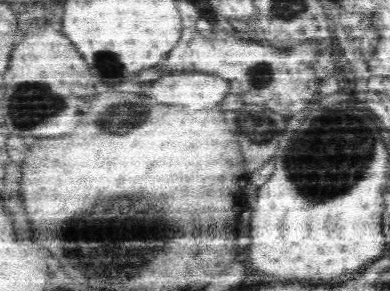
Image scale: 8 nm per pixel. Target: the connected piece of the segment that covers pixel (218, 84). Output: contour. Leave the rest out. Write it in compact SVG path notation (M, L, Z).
M177 71L177 73L164 73L165 77L160 77L153 81L151 85L145 85L148 95L157 99L159 103L181 103L187 107L209 107L209 105L219 105L231 91L231 82L229 78L216 73L207 73L207 71Z

